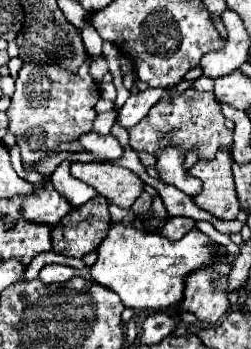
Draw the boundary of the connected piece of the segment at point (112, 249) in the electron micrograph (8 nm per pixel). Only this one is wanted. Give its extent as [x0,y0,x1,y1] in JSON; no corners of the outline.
[90,223,228,311]

